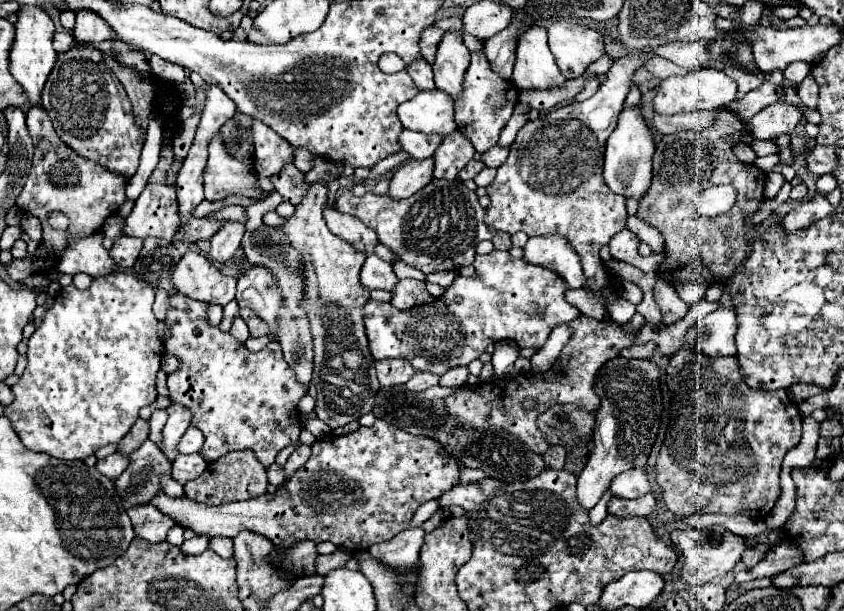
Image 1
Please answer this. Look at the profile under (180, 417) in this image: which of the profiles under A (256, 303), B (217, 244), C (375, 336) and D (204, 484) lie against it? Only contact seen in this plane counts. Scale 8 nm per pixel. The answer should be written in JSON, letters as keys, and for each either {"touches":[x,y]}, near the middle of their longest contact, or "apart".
{"A":"apart","B":"apart","C":"apart","D":"apart"}

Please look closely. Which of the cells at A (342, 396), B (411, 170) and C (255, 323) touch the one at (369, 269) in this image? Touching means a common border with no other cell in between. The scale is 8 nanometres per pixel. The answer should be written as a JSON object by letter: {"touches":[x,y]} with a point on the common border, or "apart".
{"A":{"touches":[359,275]},"B":"apart","C":"apart"}

